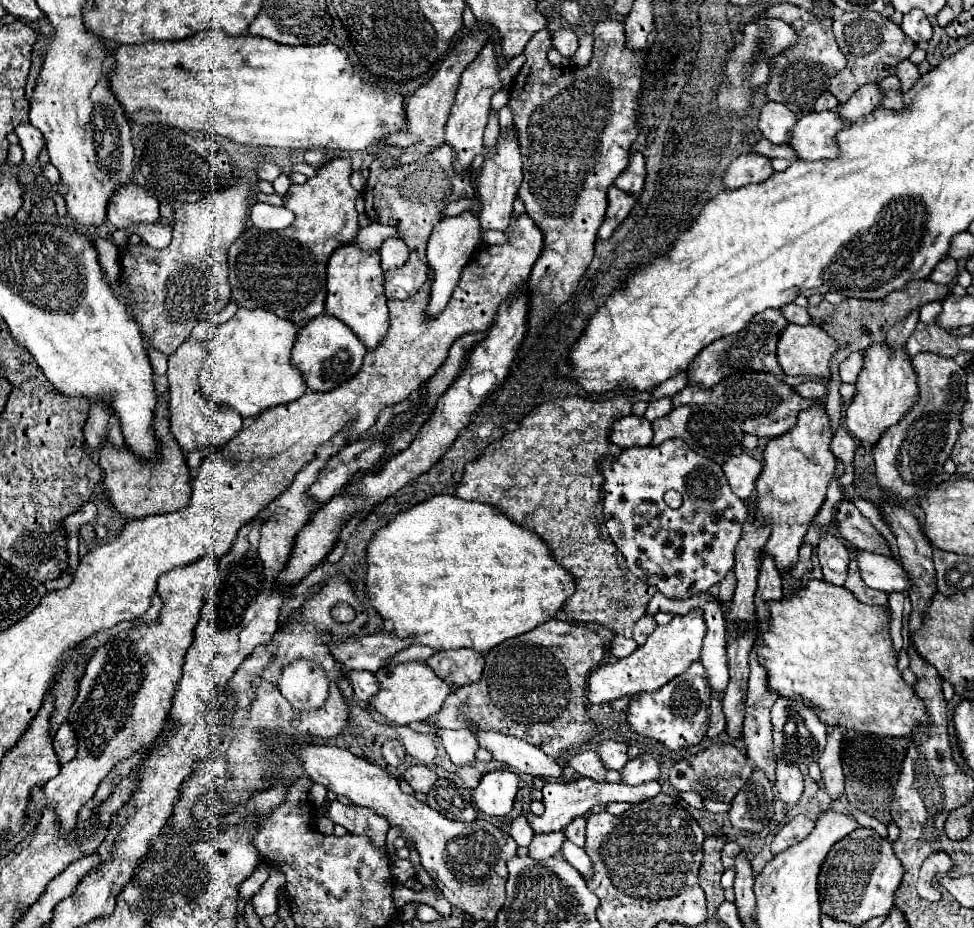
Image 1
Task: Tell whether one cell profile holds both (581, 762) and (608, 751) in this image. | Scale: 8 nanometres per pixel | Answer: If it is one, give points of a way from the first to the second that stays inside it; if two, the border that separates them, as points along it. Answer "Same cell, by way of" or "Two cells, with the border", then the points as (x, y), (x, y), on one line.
Two cells, with the border (595, 748), (595, 751), (598, 753), (598, 756), (600, 757), (602, 764), (607, 768), (607, 771)

